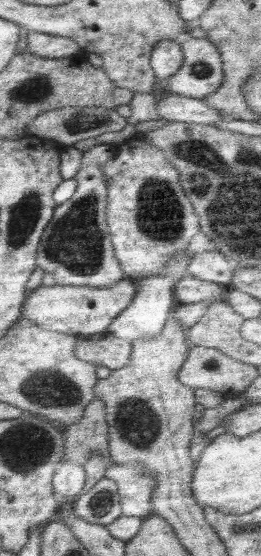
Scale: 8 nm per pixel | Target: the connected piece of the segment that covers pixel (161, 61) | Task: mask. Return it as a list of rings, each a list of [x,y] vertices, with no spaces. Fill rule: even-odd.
[[[162,41],[153,46],[150,65],[154,70],[156,80],[171,78],[183,66],[183,51],[180,45],[175,41]]]

